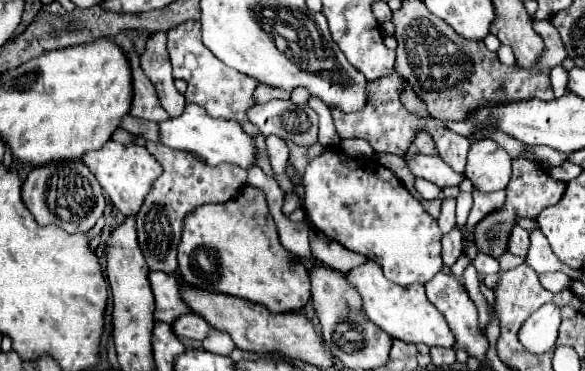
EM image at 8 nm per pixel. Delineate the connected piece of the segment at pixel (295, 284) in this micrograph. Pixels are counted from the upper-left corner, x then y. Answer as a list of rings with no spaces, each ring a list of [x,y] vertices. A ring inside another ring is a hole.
[[[247,184],[239,196],[231,198],[225,204],[207,204],[203,208],[197,208],[191,216],[185,220],[183,238],[179,244],[179,272],[183,280],[187,280],[189,286],[207,290],[207,292],[219,292],[229,296],[239,296],[249,302],[259,302],[267,306],[271,312],[295,312],[307,306],[311,298],[311,286],[309,286],[309,270],[305,268],[303,260],[291,256],[279,242],[277,226],[269,214],[267,200],[261,188],[255,188]],[[205,250],[205,258],[197,258],[197,254]]]

